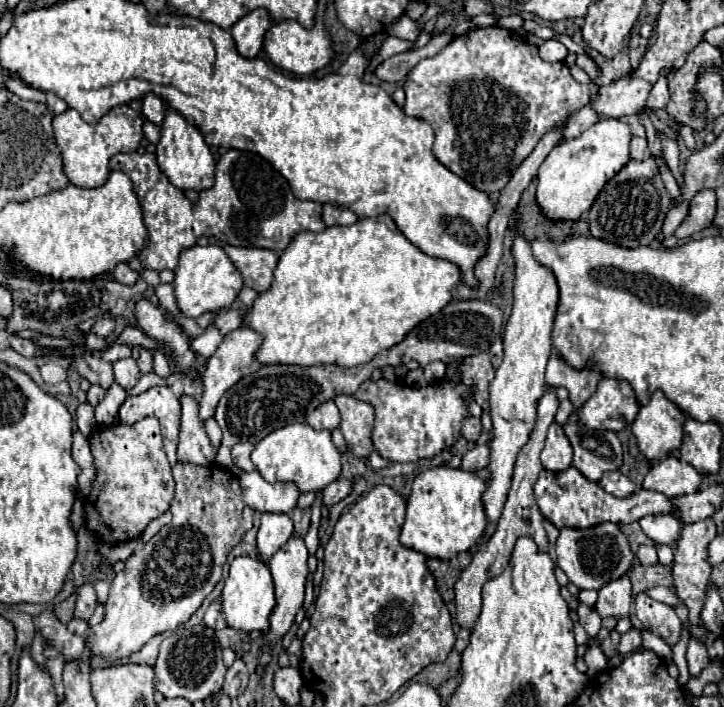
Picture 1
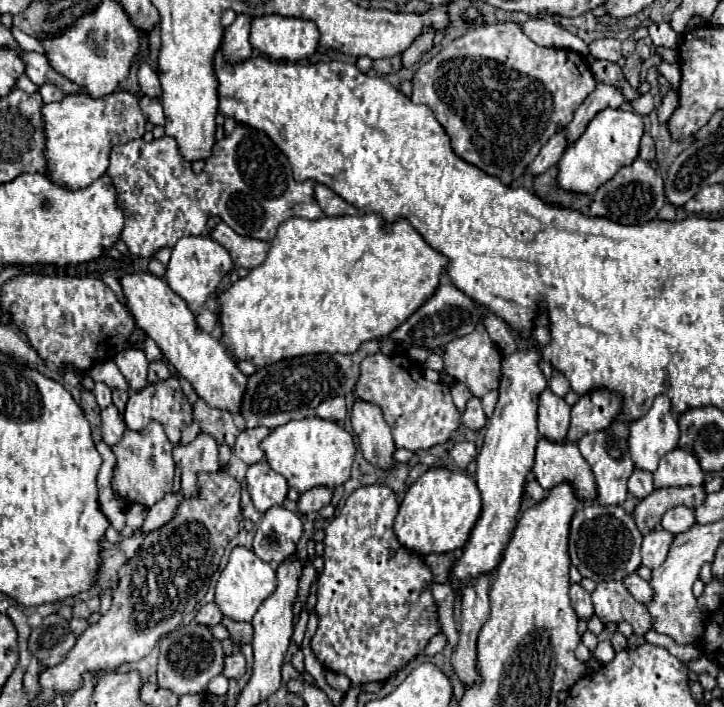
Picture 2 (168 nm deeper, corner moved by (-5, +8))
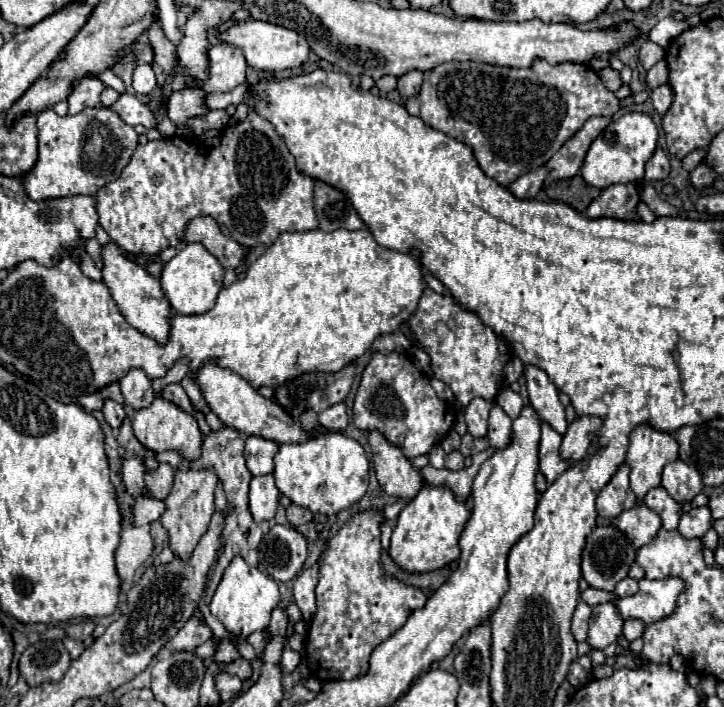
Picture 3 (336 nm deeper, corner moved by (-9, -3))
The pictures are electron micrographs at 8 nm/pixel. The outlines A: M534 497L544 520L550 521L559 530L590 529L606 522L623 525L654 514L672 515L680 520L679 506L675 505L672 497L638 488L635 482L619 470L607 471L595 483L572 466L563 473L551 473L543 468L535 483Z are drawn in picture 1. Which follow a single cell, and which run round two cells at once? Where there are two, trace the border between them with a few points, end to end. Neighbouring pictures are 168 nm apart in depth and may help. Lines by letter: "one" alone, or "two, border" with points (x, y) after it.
A: two, border (598, 483), (605, 491), (620, 497), (627, 496), (638, 489)

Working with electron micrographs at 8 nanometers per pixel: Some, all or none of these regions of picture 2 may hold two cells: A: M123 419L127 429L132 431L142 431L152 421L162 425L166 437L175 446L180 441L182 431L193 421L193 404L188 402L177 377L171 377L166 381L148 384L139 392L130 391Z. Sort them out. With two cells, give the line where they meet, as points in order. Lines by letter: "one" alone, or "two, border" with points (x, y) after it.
A: one

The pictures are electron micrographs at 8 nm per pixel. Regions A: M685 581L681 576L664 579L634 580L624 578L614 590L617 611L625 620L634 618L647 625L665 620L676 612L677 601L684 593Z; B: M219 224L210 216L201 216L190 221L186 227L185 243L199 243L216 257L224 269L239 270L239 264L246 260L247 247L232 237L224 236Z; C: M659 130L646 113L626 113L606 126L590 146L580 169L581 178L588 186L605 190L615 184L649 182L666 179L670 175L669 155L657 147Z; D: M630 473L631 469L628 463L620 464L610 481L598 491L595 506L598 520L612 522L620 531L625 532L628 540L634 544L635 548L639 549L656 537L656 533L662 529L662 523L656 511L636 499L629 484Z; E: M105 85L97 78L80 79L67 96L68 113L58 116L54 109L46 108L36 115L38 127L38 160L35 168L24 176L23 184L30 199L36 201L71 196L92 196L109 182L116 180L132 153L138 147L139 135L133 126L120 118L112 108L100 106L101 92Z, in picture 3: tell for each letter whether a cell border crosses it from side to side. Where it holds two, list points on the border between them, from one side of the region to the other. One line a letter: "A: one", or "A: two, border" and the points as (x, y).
A: two, border (639, 581), (638, 589), (635, 593), (624, 597), (615, 597)
B: one
C: two, border (657, 147), (644, 164), (644, 181)
D: two, border (640, 502), (634, 507), (624, 510), (612, 522)
E: two, border (99, 106), (88, 106), (77, 113), (67, 114)

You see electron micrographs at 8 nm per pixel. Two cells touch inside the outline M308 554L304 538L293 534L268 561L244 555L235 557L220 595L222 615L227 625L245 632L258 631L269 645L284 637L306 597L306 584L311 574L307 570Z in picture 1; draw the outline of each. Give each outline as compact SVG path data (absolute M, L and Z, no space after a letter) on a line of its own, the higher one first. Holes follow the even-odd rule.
M293 534L287 543L267 561L270 573L273 579L275 598L277 598L277 605L270 618L269 630L262 633L269 645L273 645L279 638L284 637L285 633L289 631L294 624L296 613L303 606L306 597L305 589L308 580L307 559L308 549L305 545L304 538L297 534Z
M237 556L229 567L229 575L224 580L220 595L222 615L232 629L264 633L269 630L270 618L277 605L273 579L267 561L249 556Z

